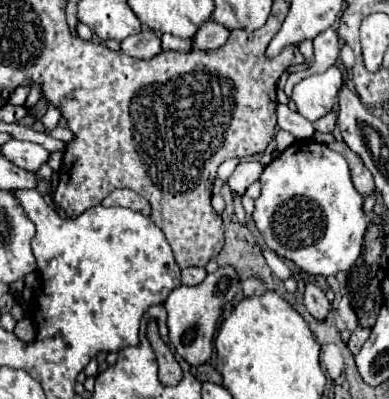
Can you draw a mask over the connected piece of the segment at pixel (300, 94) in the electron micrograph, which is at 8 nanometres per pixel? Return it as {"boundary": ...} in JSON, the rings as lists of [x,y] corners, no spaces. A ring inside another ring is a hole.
{"boundary":[[[331,66],[323,74],[315,74],[295,84],[291,100],[297,104],[297,112],[305,116],[309,122],[315,122],[325,114],[329,114],[337,102],[341,82],[343,76],[339,68]]]}

